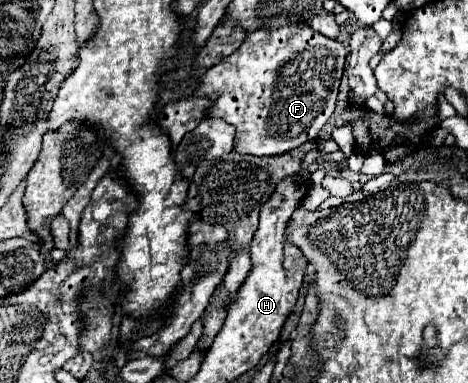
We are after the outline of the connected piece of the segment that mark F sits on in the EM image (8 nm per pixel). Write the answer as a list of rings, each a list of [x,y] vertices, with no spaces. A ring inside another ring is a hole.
[[[287,24],[279,30],[257,30],[245,38],[245,42],[223,62],[209,68],[193,96],[213,98],[215,102],[207,108],[205,118],[221,118],[237,128],[235,152],[251,156],[277,156],[295,150],[307,140],[315,140],[331,118],[335,108],[335,98],[339,92],[339,80],[345,66],[345,46],[339,40],[325,38],[309,28],[309,24]]]

